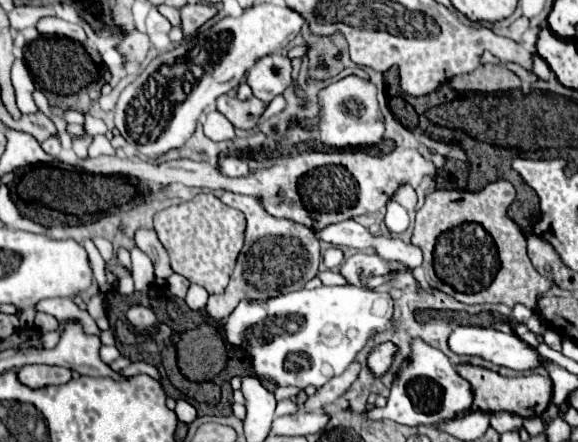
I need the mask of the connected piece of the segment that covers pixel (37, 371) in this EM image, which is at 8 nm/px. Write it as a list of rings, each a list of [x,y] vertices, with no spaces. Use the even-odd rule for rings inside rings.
[[[25,365],[17,371],[17,379],[29,389],[41,389],[47,385],[63,385],[71,379],[71,371],[65,367],[49,365]]]

